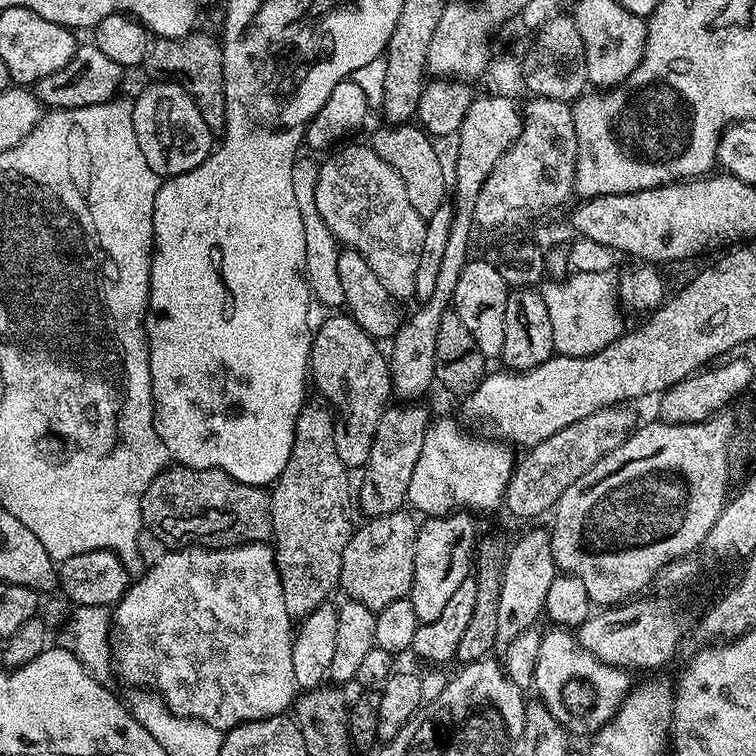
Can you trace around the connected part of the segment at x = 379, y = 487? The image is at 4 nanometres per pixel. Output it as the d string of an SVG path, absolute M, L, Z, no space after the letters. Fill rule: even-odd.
M395 406L385 408L382 418L378 422L378 430L374 434L374 446L370 446L370 458L366 465L368 488L361 490L360 506L358 502L358 508L365 512L365 517L385 516L391 512L401 511L408 499L410 477L414 474L414 466L418 463L418 454L422 454L422 442L426 438L430 415L428 416L428 412L424 408L406 407L410 408L395 408Z

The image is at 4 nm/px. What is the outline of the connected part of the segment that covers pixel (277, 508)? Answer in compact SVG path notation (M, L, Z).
M307 403L303 411L300 412L298 422L295 424L295 442L291 450L290 461L286 464L283 474L280 475L280 479L277 480L273 490L271 491L272 498L272 531L273 531L273 545L276 553L276 565L280 574L280 581L283 584L283 597L285 599L286 612L291 616L294 622L304 620L314 610L318 609L324 603L329 601L328 597L332 592L339 587L339 581L341 576L342 566L342 554L345 553L346 544L354 531L354 523L352 524L351 508L354 508L350 504L350 472L346 468L338 456L337 447L334 445L334 432L335 432L335 419L333 413L325 405Z

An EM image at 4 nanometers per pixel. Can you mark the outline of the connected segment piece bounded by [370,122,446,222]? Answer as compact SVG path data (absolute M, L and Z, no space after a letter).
M412 122L383 127L373 134L370 147L400 173L406 186L406 194L410 194L410 202L413 203L414 210L418 210L420 217L426 222L437 219L441 215L440 207L444 204L446 177L442 172L440 154L433 137Z

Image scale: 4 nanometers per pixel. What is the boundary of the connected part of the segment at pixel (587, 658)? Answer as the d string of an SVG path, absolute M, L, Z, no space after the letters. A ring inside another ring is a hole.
M556 626L551 630L553 632L545 631L540 638L534 692L540 695L537 696L539 701L563 728L585 737L595 734L612 719L628 695L629 673L615 664L603 664L591 652L584 651L569 629Z

